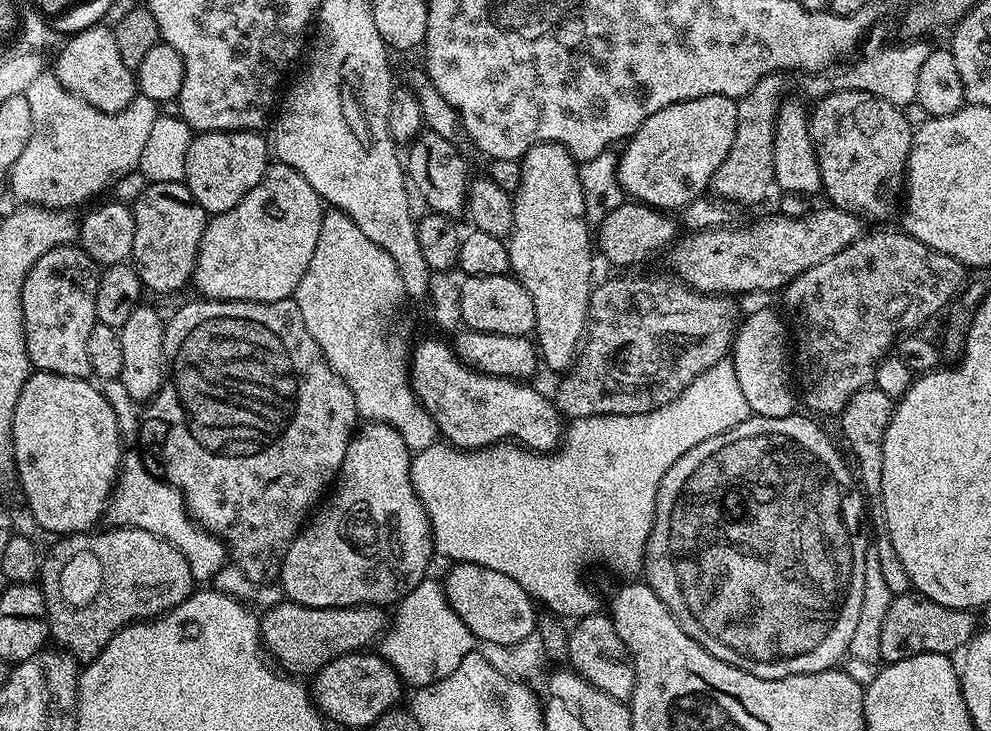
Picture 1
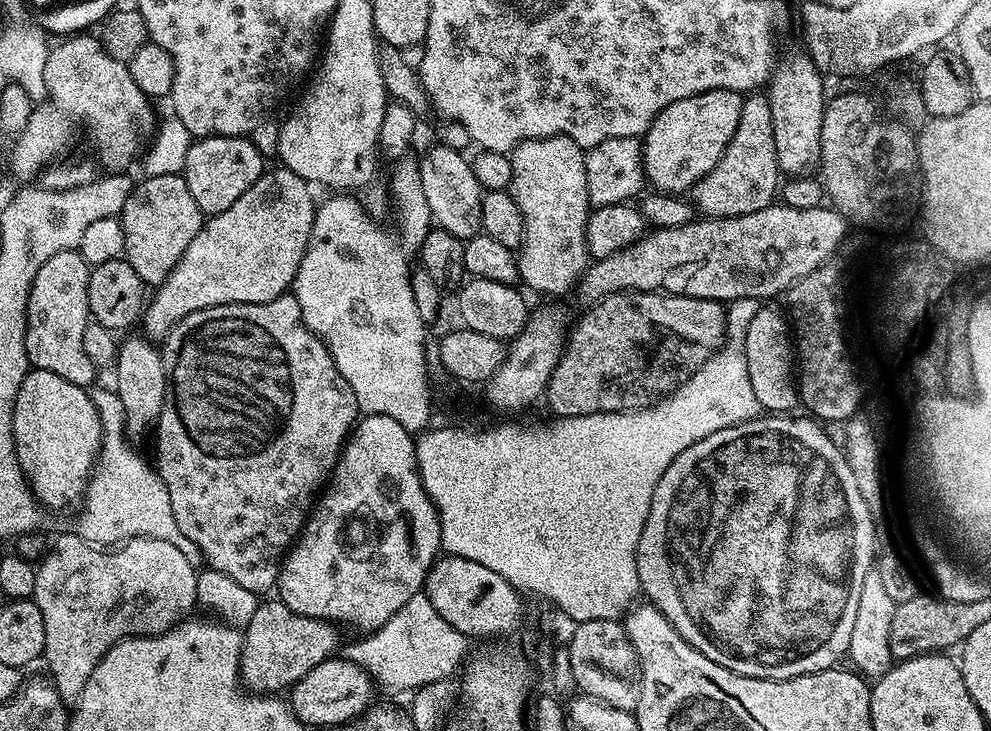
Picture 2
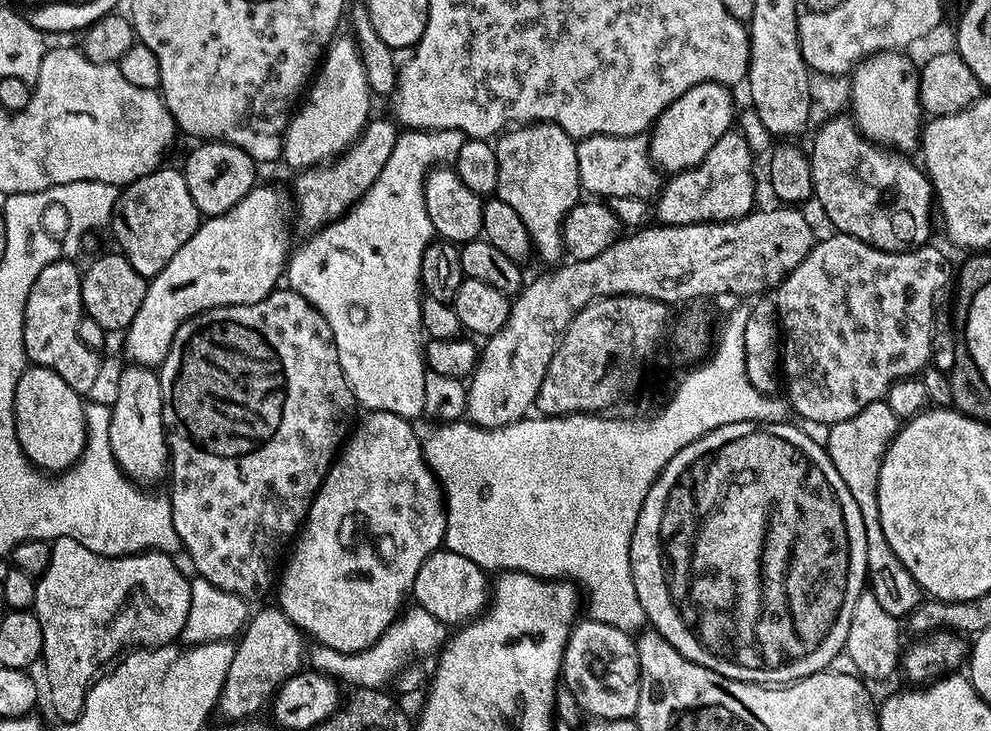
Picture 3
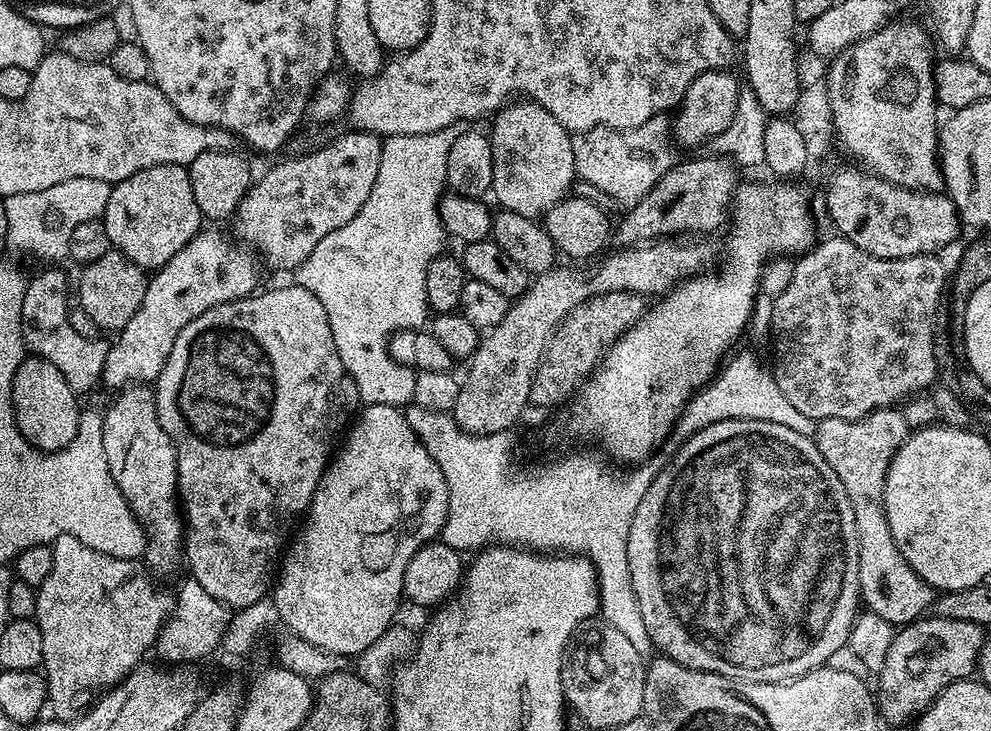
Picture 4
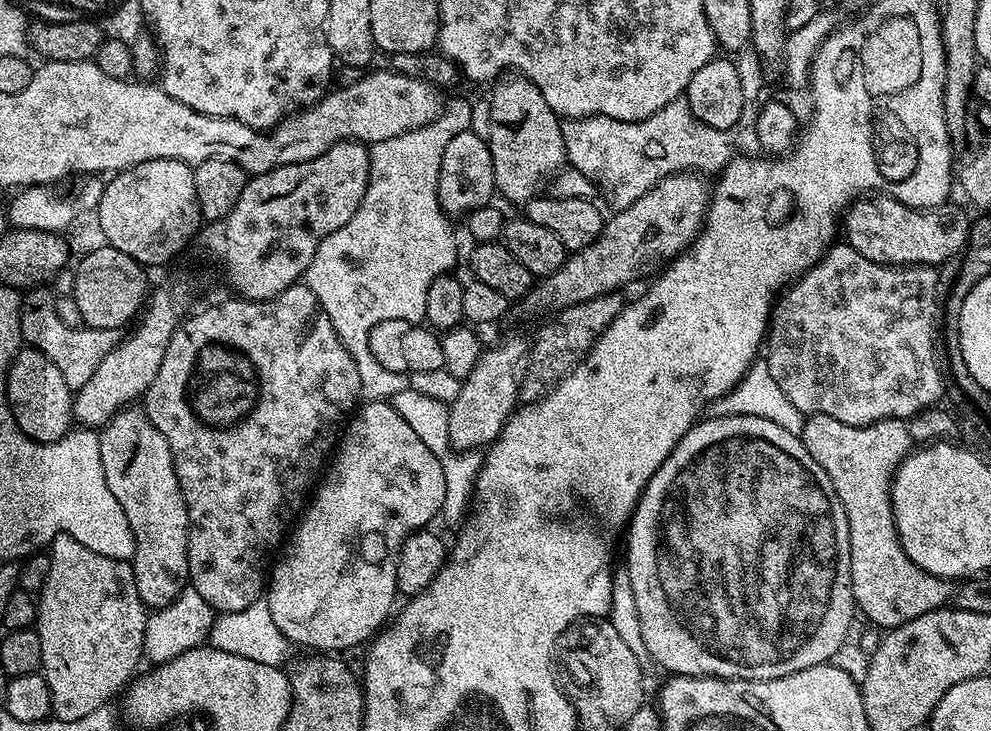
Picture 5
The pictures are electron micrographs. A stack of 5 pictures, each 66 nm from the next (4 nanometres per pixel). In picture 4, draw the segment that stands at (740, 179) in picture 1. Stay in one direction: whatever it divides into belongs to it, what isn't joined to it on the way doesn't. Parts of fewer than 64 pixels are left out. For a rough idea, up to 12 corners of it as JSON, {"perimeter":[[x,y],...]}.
{"perimeter":[[681,159],[619,217],[620,246],[708,234],[738,168]]}

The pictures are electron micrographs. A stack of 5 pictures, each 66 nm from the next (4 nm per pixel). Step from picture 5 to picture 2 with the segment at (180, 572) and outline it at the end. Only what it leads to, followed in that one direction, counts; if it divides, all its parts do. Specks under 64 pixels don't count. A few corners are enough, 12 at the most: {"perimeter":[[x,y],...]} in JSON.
{"perimeter":[[119,345],[114,390],[127,435],[155,425],[168,398],[161,349]]}

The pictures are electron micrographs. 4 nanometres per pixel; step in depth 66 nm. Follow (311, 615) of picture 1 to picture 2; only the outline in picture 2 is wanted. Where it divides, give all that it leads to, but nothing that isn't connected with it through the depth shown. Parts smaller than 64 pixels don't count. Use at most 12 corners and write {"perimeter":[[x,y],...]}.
{"perimeter":[[264,598],[242,628],[240,682],[291,689],[340,644],[337,625]]}

